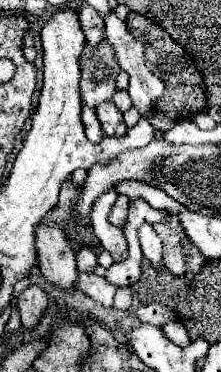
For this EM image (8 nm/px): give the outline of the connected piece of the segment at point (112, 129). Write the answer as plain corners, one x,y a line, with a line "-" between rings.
110,101
104,105
98,105
96,115
98,115
98,121
102,125
104,135
108,135
108,137
124,137
126,135
128,127
122,121
122,113

